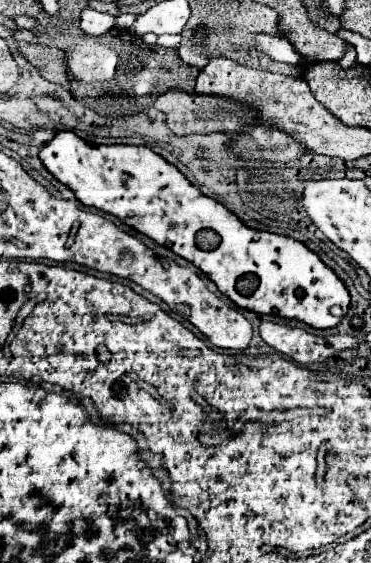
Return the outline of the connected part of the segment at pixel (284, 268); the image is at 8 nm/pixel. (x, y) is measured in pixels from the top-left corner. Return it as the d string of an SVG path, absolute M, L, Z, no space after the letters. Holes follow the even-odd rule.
M57 132L53 140L47 142L39 150L39 158L43 166L61 184L65 184L67 188L75 192L81 204L113 214L127 226L155 240L157 244L171 248L175 254L179 254L181 258L197 266L201 272L205 272L207 278L215 282L219 292L231 298L243 310L251 310L257 314L277 314L283 318L295 318L319 330L337 326L349 310L351 296L345 284L303 242L289 238L289 236L259 232L259 230L245 226L233 212L229 212L217 200L201 194L191 182L187 182L187 178L173 164L169 164L163 156L155 154L147 146L141 146L141 148L127 146L127 144L93 146L93 144L87 144L83 138L79 138L75 132ZM201 228L211 228L221 236L221 244L215 250L199 250L195 246L195 234Z

